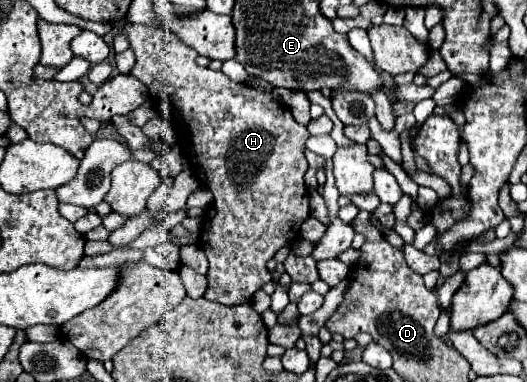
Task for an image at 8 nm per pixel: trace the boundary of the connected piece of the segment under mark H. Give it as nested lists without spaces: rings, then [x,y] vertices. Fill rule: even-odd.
[[[125,24],[123,28],[115,28],[115,32],[125,32],[127,38],[129,38],[129,44],[131,44],[131,50],[135,52],[135,66],[131,68],[131,76],[135,76],[137,80],[141,80],[147,88],[149,88],[149,94],[151,96],[157,96],[161,106],[165,108],[165,100],[167,104],[171,104],[169,112],[173,118],[177,118],[177,144],[183,152],[183,156],[187,158],[191,170],[197,174],[197,180],[201,186],[205,186],[207,190],[213,192],[213,208],[209,212],[209,226],[205,230],[203,226],[203,232],[201,232],[201,248],[203,252],[207,254],[207,260],[209,260],[209,272],[207,272],[207,280],[209,280],[209,288],[205,292],[205,300],[211,300],[211,302],[219,302],[219,304],[225,304],[225,306],[237,306],[237,304],[245,304],[251,300],[251,296],[261,290],[263,284],[267,284],[271,280],[271,274],[267,270],[267,262],[275,256],[275,252],[283,246],[289,246],[297,236],[299,236],[299,226],[301,222],[305,222],[309,218],[309,192],[305,188],[305,182],[303,182],[303,176],[309,168],[307,160],[305,160],[305,154],[303,154],[303,148],[305,148],[305,140],[309,136],[307,128],[297,124],[291,116],[289,110],[283,110],[285,104],[279,102],[277,98],[273,98],[271,94],[267,92],[261,92],[261,90],[255,90],[253,86],[249,84],[237,84],[237,82],[231,82],[223,72],[213,72],[209,68],[201,68],[195,64],[195,58],[197,58],[197,52],[189,46],[185,46],[173,32],[169,32],[167,28],[161,28],[161,26],[149,26],[149,24],[139,24],[139,26],[133,26],[133,24]]]

